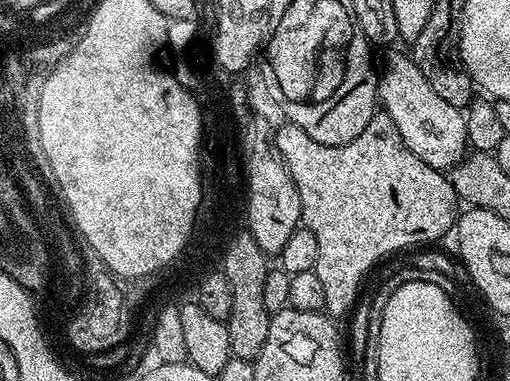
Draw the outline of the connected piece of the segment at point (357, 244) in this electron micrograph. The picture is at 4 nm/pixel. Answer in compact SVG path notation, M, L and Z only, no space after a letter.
M376 120L353 142L341 146L318 144L318 140L306 136L302 128L291 124L283 125L275 127L274 135L282 160L297 186L302 204L300 216L303 229L314 232L318 240L320 255L315 271L326 291L324 310L333 320L347 319L361 293L360 281L371 272L375 262L382 261L387 254L392 254L403 246L436 242L447 230L449 233L453 229L458 217L458 199L452 187L452 179L445 171L430 168L430 164L418 160L418 156L406 149L403 142L380 134L379 121Z

